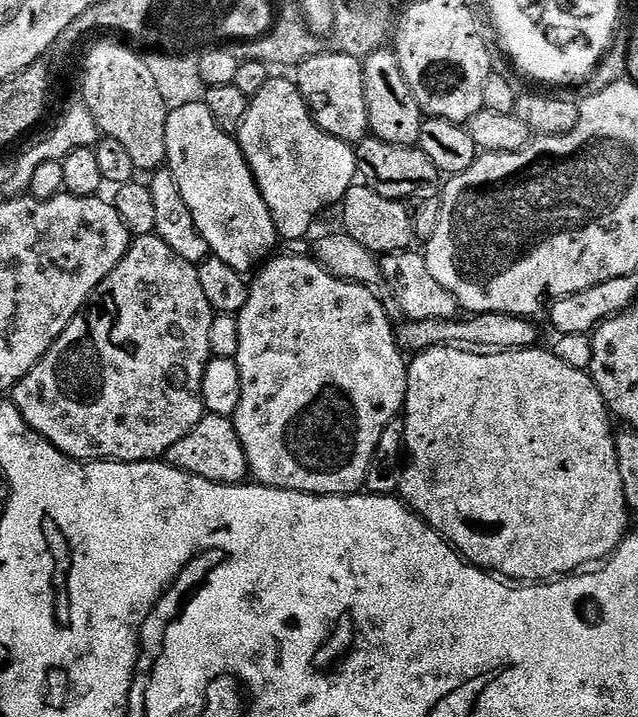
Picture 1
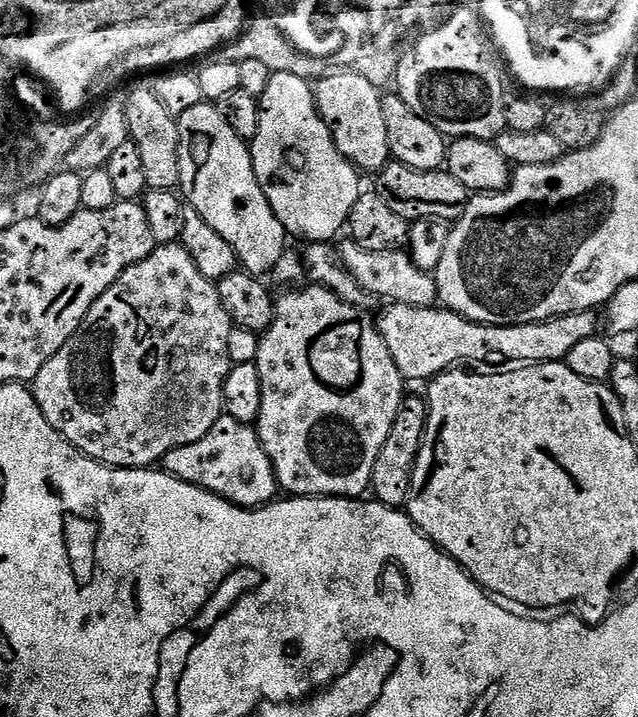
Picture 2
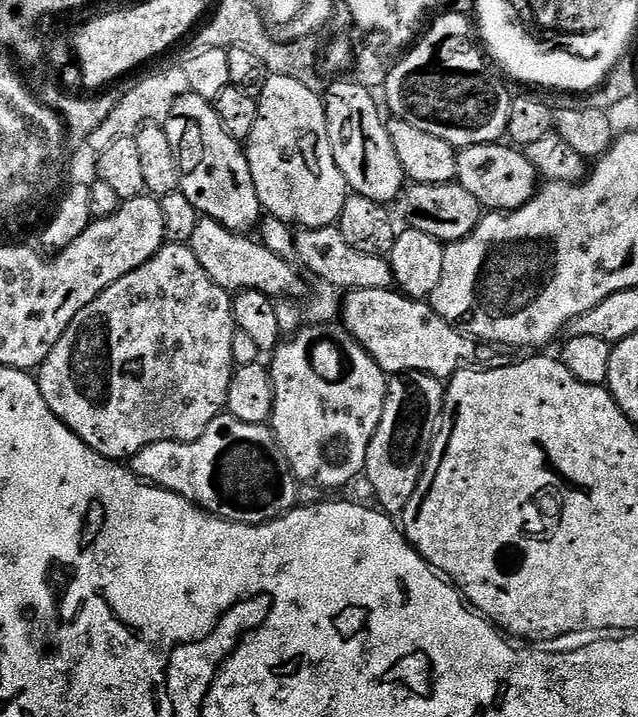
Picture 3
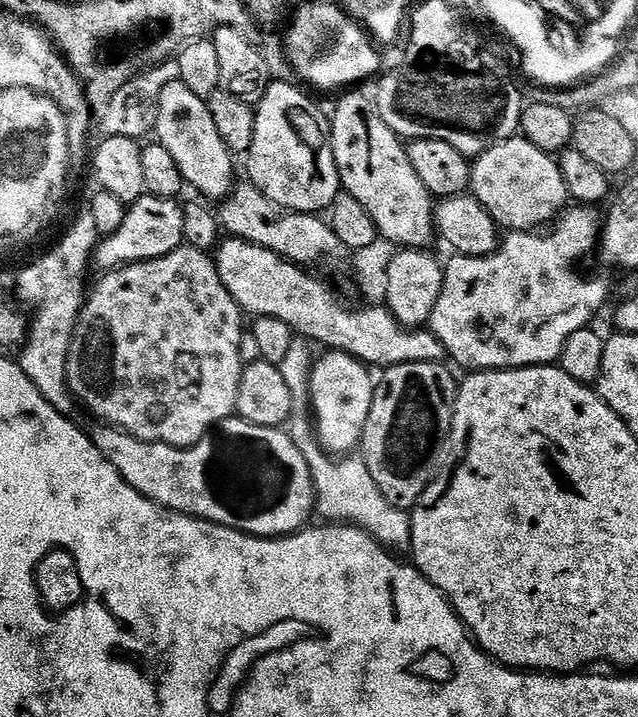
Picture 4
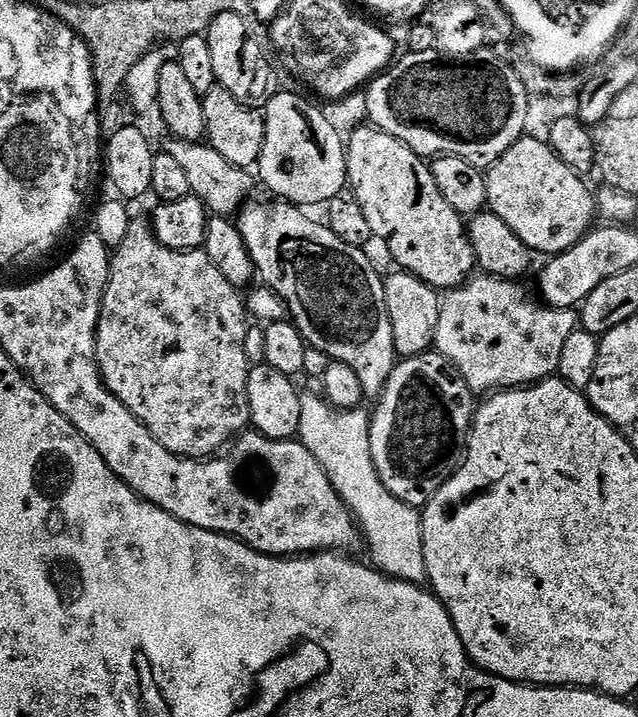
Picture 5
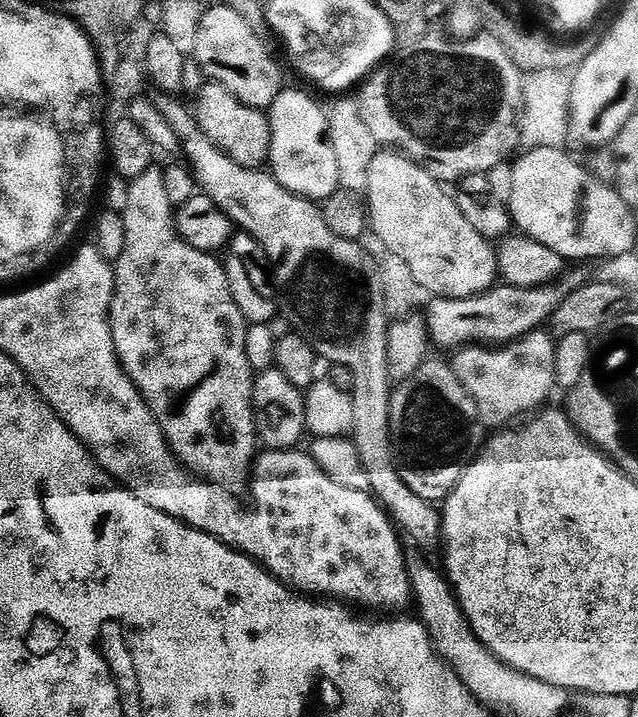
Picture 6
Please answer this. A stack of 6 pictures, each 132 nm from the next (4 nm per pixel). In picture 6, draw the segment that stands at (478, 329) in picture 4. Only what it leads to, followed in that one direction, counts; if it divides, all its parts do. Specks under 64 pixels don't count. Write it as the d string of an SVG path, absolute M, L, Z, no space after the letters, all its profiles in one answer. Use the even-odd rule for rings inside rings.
M537 330L503 346L464 346L453 355L456 357L451 357L454 374L458 374L458 382L466 386L470 398L474 398L478 414L485 425L504 426L515 421L512 420L515 416L535 413L545 403L543 400L554 392L556 340L546 333Z

